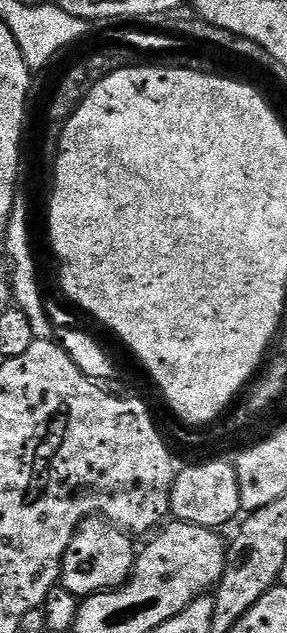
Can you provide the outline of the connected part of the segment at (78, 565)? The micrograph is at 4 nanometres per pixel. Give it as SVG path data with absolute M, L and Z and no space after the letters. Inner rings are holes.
M103 518L85 520L76 529L64 555L64 565L60 571L62 587L70 590L77 598L87 598L95 592L110 592L123 586L132 574L138 555L137 545L132 545L132 540L129 533Z

